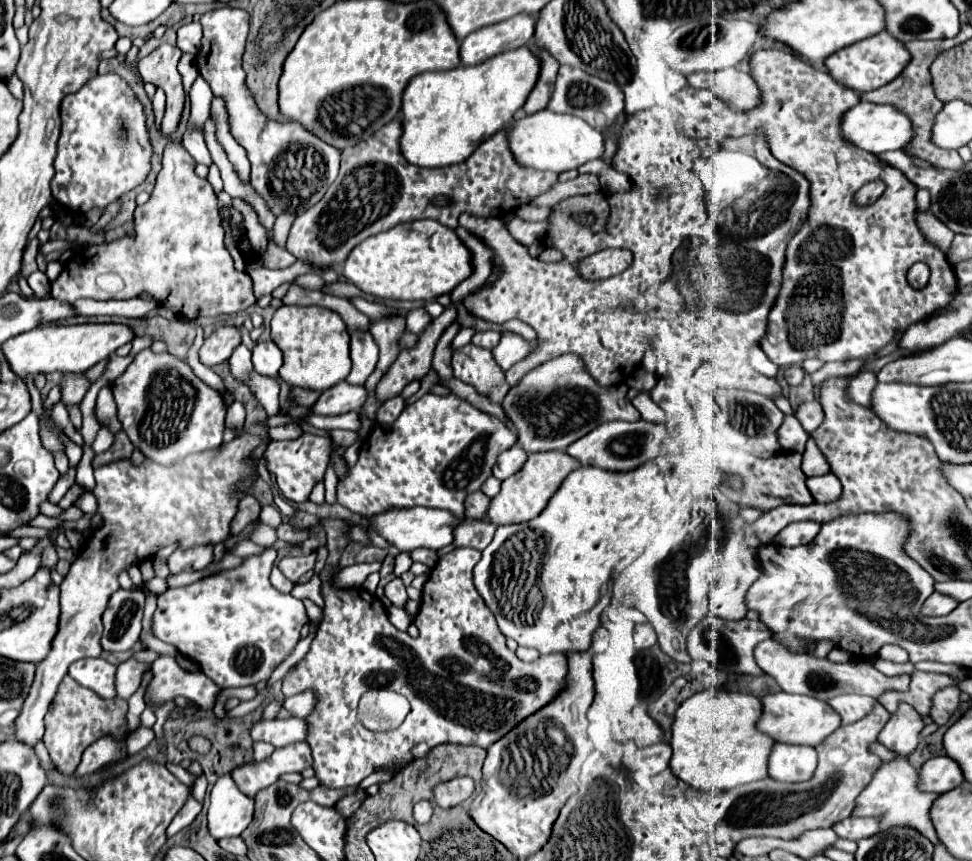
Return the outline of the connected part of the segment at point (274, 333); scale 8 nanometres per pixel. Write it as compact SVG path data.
M281 306L271 320L271 338L283 352L279 376L293 388L325 392L351 372L349 332L335 310L323 306Z

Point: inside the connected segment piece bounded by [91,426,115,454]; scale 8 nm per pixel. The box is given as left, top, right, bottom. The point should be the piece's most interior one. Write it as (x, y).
(104, 439)

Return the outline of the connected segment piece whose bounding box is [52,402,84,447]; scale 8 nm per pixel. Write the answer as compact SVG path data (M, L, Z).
M61 402L56 403L52 410L52 418L65 430L65 434L67 434L74 443L82 447L84 445L84 439L82 435L75 430L66 410L66 407Z

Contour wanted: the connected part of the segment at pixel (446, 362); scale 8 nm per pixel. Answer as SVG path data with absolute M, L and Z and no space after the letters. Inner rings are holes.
M451 324L451 328L447 328L443 334L443 338L439 340L437 344L437 350L435 350L435 360L433 360L433 368L439 372L439 376L443 380L451 380L453 378L453 370L451 370L451 350L449 350L449 344L453 340L453 336L459 332L459 324Z

